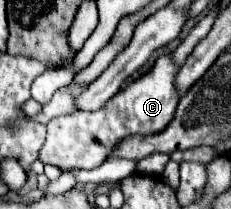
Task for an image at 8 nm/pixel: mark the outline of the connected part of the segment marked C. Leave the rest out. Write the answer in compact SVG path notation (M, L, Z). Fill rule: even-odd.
M163 54L157 58L155 66L133 80L127 88L123 88L117 96L113 96L105 108L97 112L73 112L69 116L57 116L47 124L46 140L39 152L43 164L67 168L85 168L91 170L99 166L105 158L113 156L115 146L131 136L131 134L153 134L161 132L175 114L179 104L179 90L175 84L175 76L179 72L179 64L173 60L173 54Z

